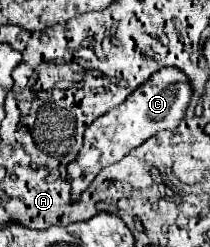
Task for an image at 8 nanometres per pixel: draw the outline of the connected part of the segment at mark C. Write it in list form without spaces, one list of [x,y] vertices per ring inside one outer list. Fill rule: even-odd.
[[[161,67],[143,85],[139,85],[119,107],[97,117],[85,129],[85,145],[81,147],[79,155],[67,165],[67,179],[71,181],[73,201],[79,199],[81,191],[85,191],[91,185],[91,181],[103,167],[117,163],[133,147],[141,145],[151,135],[163,129],[175,129],[181,123],[191,97],[193,97],[191,79],[177,67]]]

